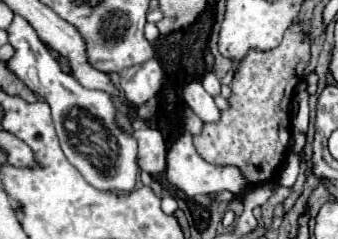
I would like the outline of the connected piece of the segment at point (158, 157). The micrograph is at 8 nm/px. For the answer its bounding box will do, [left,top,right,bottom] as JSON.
[133,126,167,176]

